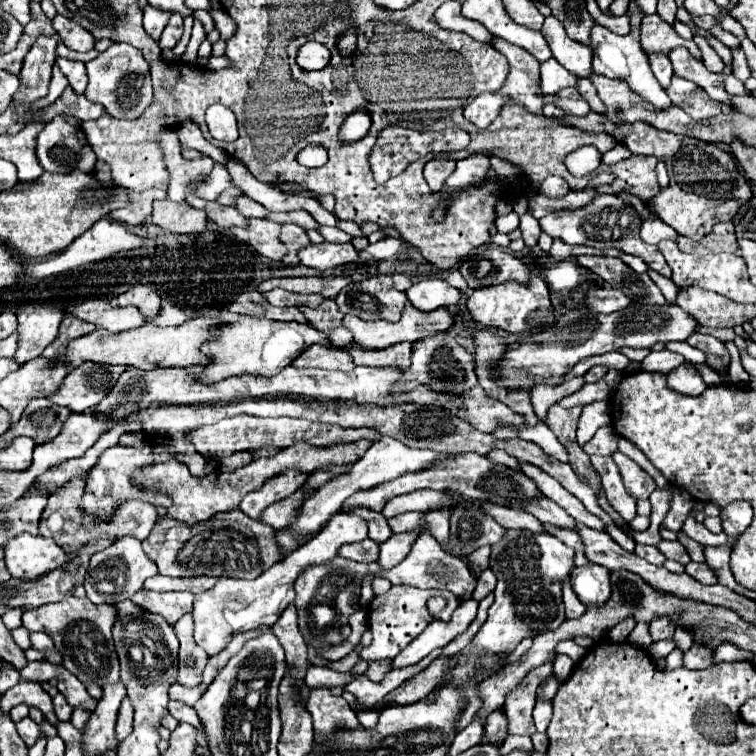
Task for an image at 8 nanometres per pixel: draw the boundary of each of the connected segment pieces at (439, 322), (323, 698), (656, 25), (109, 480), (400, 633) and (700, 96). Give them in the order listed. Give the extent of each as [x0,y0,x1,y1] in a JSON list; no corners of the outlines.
[[344,306,456,348],[308,688,358,736],[640,14,701,60],[80,444,176,520],[360,586,458,660],[664,76,726,120]]

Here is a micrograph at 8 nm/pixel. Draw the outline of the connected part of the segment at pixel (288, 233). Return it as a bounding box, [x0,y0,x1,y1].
[280,224,310,264]

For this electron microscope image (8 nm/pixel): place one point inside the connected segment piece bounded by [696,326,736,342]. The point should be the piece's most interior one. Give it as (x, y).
(725, 334)

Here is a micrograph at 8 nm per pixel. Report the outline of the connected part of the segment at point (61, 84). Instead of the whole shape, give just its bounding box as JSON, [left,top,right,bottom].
[32,64,68,108]

